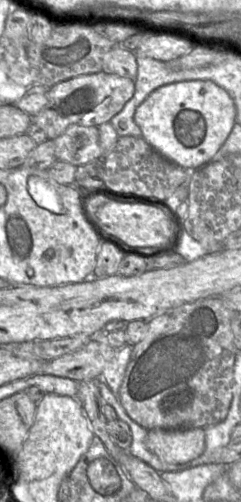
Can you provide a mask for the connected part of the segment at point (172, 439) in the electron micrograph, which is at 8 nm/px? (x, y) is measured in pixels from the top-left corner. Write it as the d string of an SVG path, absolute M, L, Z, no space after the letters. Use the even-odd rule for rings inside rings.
M150 429L145 440L147 449L170 464L186 464L205 450L205 429Z

